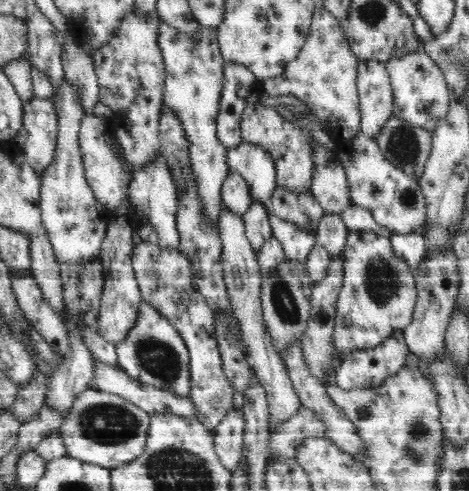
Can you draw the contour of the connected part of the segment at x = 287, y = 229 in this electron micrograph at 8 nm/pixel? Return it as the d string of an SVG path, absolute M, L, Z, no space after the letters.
M270 215L270 227L284 249L285 258L305 263L316 244L316 232L298 229L296 225L290 225L275 215Z

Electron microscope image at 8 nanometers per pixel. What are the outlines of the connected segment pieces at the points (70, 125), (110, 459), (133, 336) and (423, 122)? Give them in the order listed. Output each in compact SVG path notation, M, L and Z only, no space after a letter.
M66 76L56 92L59 92L57 101L60 101L60 112L58 112L60 130L58 130L55 158L42 172L40 180L39 205L42 223L58 264L87 264L100 256L108 222L103 219L103 211L85 177L78 131L82 118L87 114L80 106L80 93L68 83Z
M91 385L76 397L68 416L56 432L63 438L68 456L113 469L142 454L147 440L149 416L148 412L129 400L102 392Z
M143 300L135 328L128 332L123 342L115 345L118 368L133 379L176 396L189 396L191 389L190 358L184 339L173 324L153 306Z
M414 52L385 62L393 89L394 115L413 127L432 133L446 118L451 104L450 90L444 73L432 63L425 52Z

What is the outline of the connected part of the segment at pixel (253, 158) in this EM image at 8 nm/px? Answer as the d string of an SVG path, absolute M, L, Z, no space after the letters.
M244 143L229 148L227 170L237 172L243 178L253 202L268 204L277 180L272 157L264 149Z

